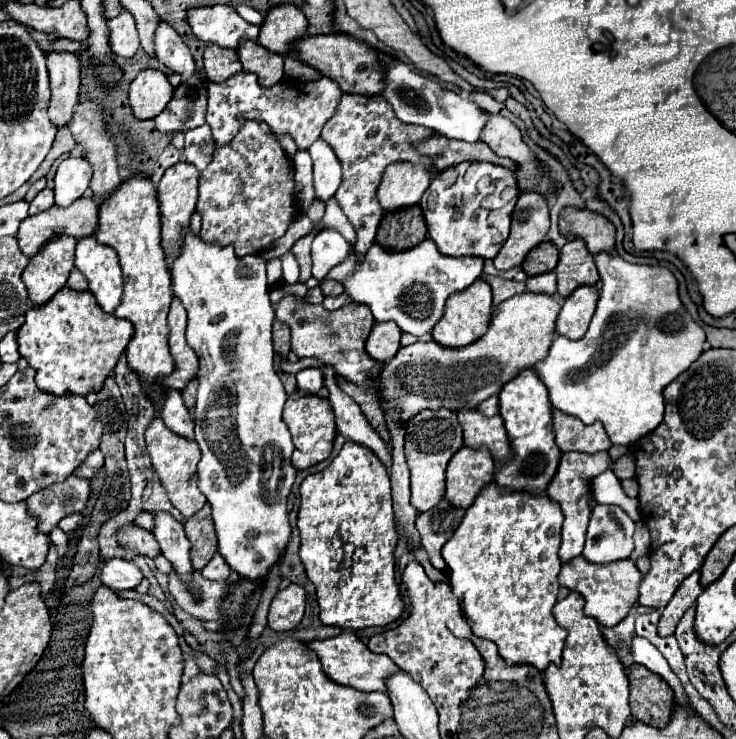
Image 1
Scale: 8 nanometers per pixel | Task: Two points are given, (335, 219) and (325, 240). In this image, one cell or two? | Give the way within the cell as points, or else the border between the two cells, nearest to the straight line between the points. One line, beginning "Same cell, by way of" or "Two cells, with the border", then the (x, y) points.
Two cells, with the border (317, 232), (320, 232), (324, 229), (338, 231), (338, 233), (341, 233), (352, 245)

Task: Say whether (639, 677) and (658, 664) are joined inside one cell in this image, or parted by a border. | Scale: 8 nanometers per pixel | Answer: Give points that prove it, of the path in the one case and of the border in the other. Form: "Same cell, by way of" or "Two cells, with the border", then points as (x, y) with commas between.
Two cells, with the border (633, 663), (640, 663), (640, 665), (658, 674), (659, 678), (664, 679), (667, 686), (674, 690), (675, 702)

